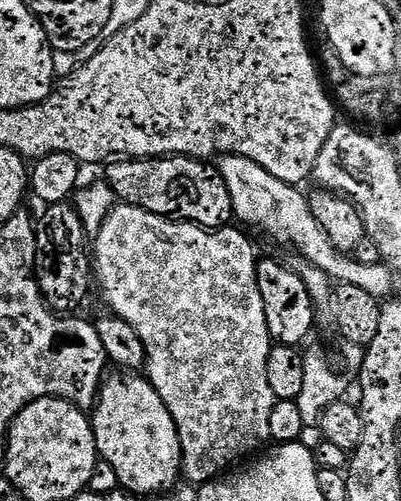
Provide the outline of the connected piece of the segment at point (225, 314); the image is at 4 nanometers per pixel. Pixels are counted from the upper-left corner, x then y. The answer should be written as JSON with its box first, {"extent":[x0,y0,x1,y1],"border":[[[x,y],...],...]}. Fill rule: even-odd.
{"extent":[93,205,277,485],"border":[[[115,205],[107,215],[98,234],[93,239],[93,261],[97,266],[97,281],[103,285],[107,294],[107,303],[112,307],[118,318],[124,319],[132,329],[139,334],[143,346],[149,349],[149,378],[157,393],[165,401],[169,413],[179,430],[179,440],[183,445],[183,470],[195,482],[202,485],[209,479],[214,479],[220,473],[226,472],[232,465],[238,464],[242,455],[258,449],[262,443],[272,442],[269,429],[269,417],[273,417],[273,409],[277,402],[273,393],[273,385],[269,385],[269,353],[273,340],[269,333],[269,325],[265,321],[265,301],[259,288],[259,268],[255,247],[239,231],[232,229],[208,229],[197,223],[180,221],[174,217],[154,215],[143,207],[130,205]]]}

